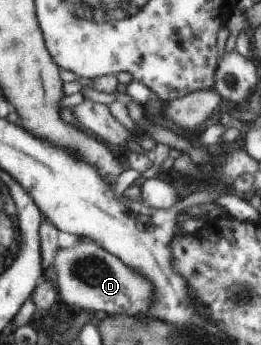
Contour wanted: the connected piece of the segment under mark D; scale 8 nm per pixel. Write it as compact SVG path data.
M91 239L77 240L69 248L58 248L52 264L55 270L54 284L61 300L69 307L81 310L105 312L114 315L143 315L147 312L153 286L139 272L125 266L116 255L112 255Z

